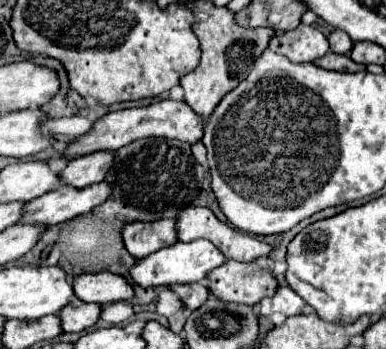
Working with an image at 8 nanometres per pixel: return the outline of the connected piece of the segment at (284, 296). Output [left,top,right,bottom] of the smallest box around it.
[259,286,307,316]

